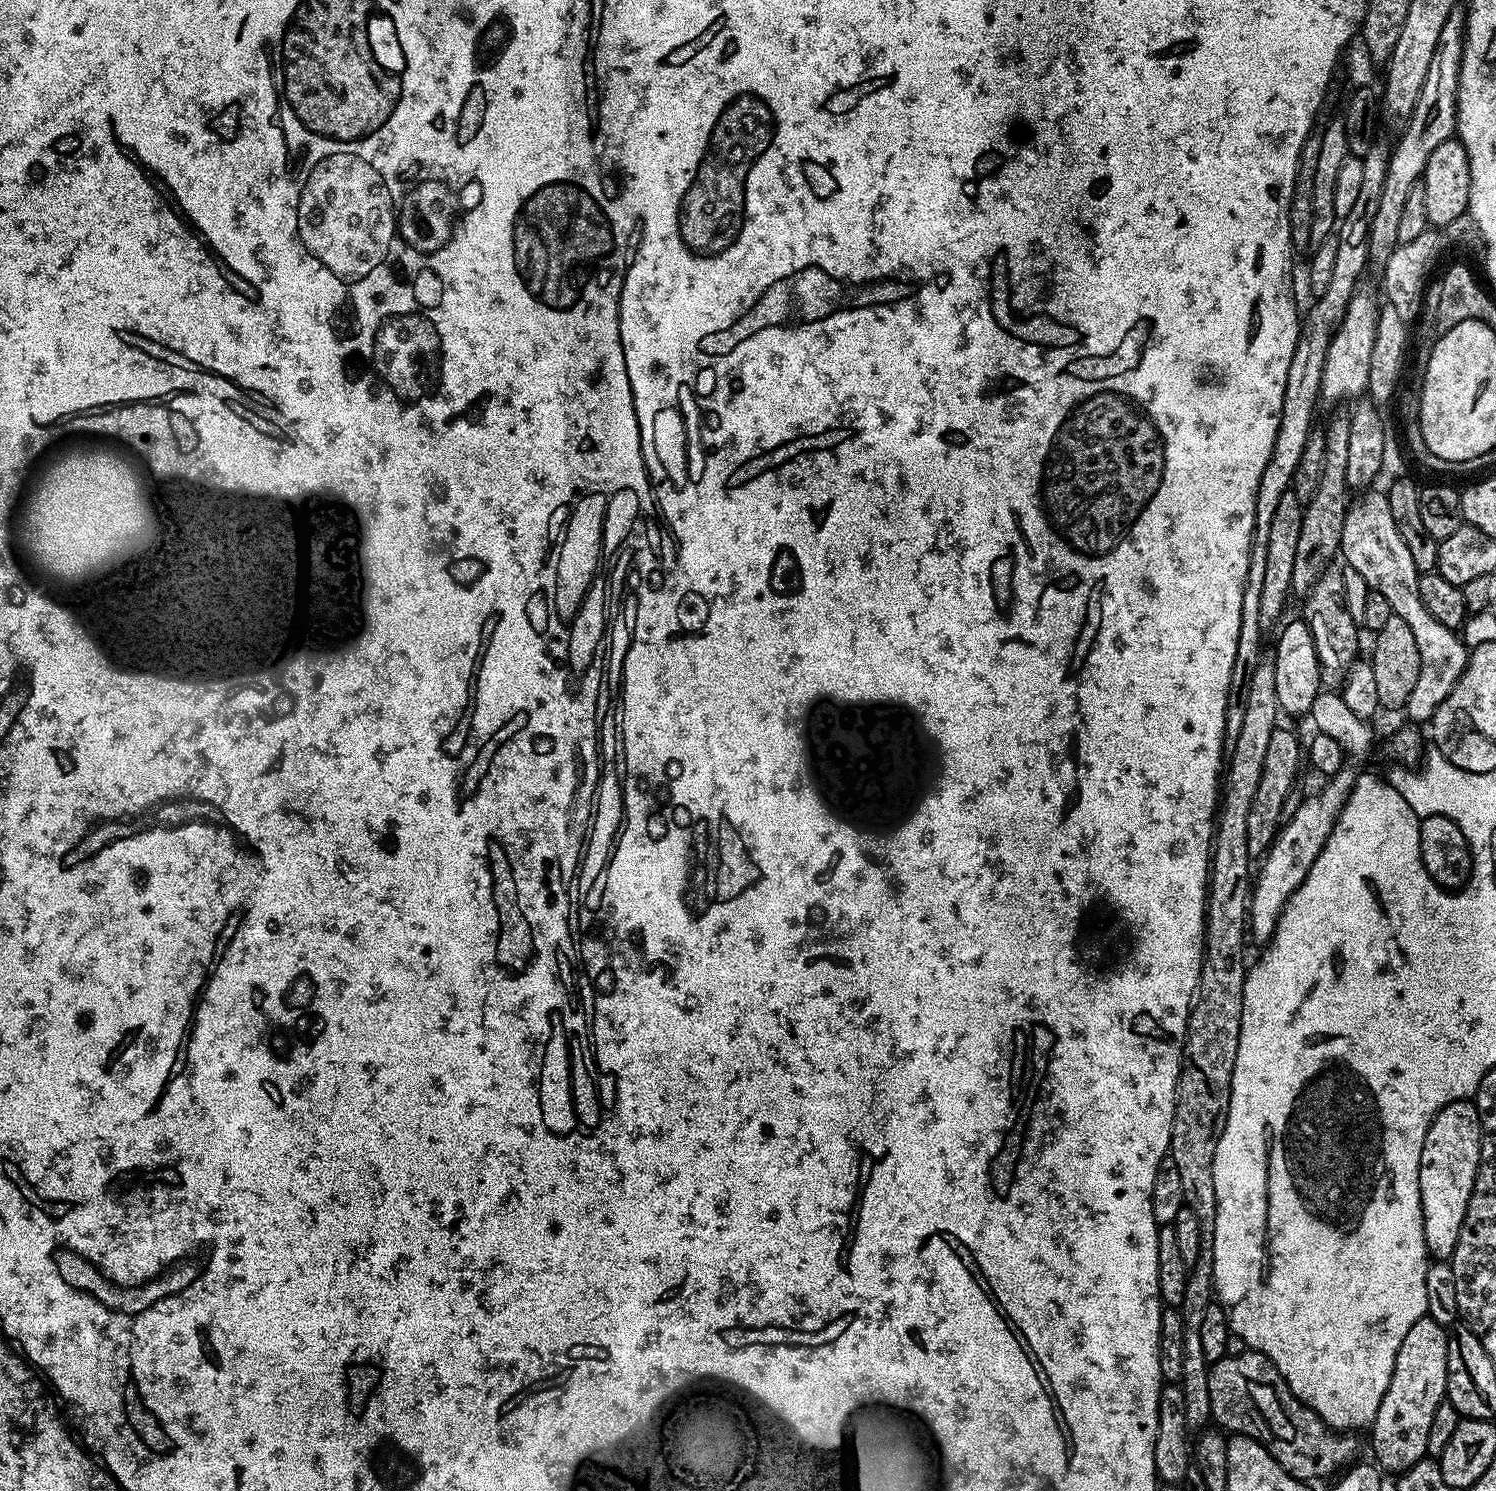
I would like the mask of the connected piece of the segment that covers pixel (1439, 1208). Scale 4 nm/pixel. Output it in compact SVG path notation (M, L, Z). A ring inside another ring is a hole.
M1472 1100L1450 1102L1436 1115L1426 1134L1420 1163L1420 1201L1428 1255L1436 1260L1455 1257L1461 1247L1460 1231L1465 1231L1470 1216L1468 1203L1480 1165L1480 1134L1480 1115Z

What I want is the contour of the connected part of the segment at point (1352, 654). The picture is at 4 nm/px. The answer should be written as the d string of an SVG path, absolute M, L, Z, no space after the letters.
M1330 563L1303 599L1305 602L1302 616L1308 622L1308 629L1314 634L1314 646L1318 650L1320 667L1325 673L1340 671L1343 673L1351 668L1358 656L1356 651L1360 648L1360 636L1356 633L1358 621L1350 618L1350 610L1346 610L1343 573L1344 568L1339 563Z

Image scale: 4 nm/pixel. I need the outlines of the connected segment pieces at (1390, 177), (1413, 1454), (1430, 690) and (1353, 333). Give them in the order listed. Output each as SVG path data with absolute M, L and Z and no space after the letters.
M1463 7L1450 10L1450 18L1442 25L1442 34L1438 37L1438 46L1434 46L1434 55L1426 69L1426 82L1422 82L1422 94L1403 125L1404 133L1400 141L1390 148L1386 182L1382 184L1382 199L1378 202L1378 211L1372 219L1370 230L1371 263L1382 266L1390 254L1394 254L1398 244L1398 221L1406 206L1410 189L1424 179L1426 162L1430 154L1441 142L1453 139L1456 130L1456 91L1460 85L1460 59L1464 56L1464 21L1466 12Z
M1428 1315L1422 1317L1414 1326L1410 1326L1402 1346L1398 1346L1398 1358L1394 1358L1394 1374L1382 1406L1370 1425L1372 1432L1372 1452L1375 1463L1381 1469L1389 1468L1393 1474L1407 1472L1414 1465L1428 1456L1430 1421L1434 1410L1445 1403L1448 1390L1448 1338L1447 1327Z
M1376 490L1361 491L1357 495L1360 497L1357 500L1355 497L1349 503L1348 512L1345 514L1345 525L1342 527L1339 555L1344 556L1343 563L1347 567L1358 570L1358 574L1362 574L1362 578L1366 578L1371 591L1382 594L1382 598L1386 598L1386 602L1390 602L1392 615L1402 618L1402 622L1407 622L1410 631L1414 633L1414 642L1418 642L1420 669L1418 670L1418 683L1414 685L1414 694L1410 694L1410 698L1404 703L1403 711L1408 712L1409 718L1412 719L1409 721L1424 720L1424 722L1428 722L1438 710L1440 703L1448 697L1450 690L1454 690L1458 678L1464 673L1464 667L1468 664L1470 648L1456 637L1457 633L1453 629L1442 626L1442 622L1438 622L1438 618L1434 618L1434 614L1430 614L1430 610L1426 610L1426 606L1422 602L1420 581L1414 566L1414 558L1410 558L1410 549L1406 547L1406 538L1402 538L1402 534L1398 530L1398 522L1394 522L1394 514L1390 514L1388 493L1384 490L1372 491Z
M1364 290L1357 291L1326 354L1326 366L1322 370L1322 390L1320 391L1321 401L1325 405L1336 404L1339 400L1355 401L1367 393L1370 360L1374 354L1376 323L1379 317L1378 303L1376 304L1375 298Z

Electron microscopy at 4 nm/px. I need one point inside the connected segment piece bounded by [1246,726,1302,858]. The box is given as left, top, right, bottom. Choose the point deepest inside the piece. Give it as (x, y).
(1283, 756)

